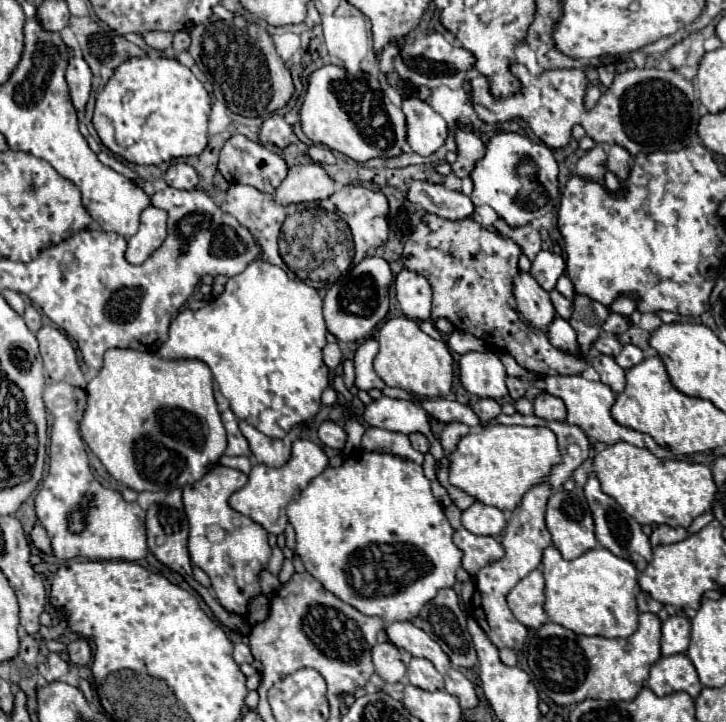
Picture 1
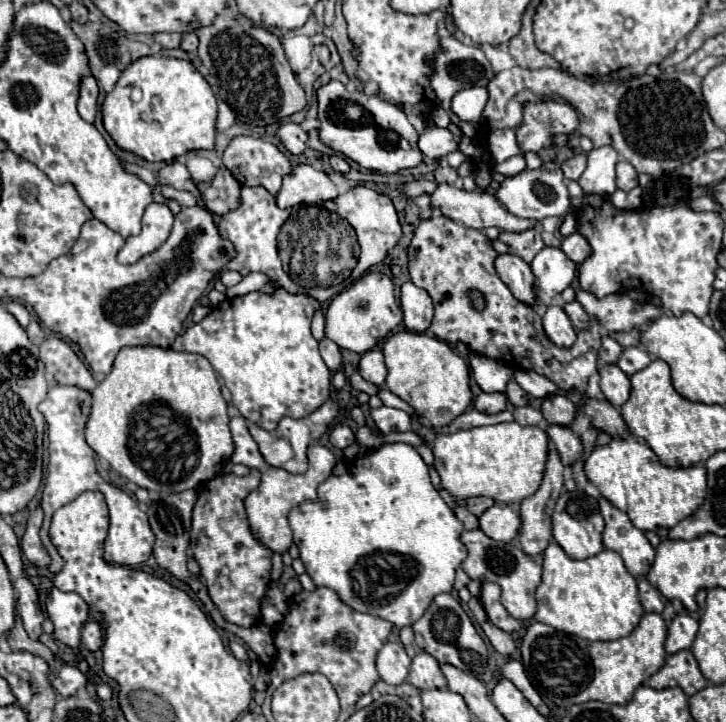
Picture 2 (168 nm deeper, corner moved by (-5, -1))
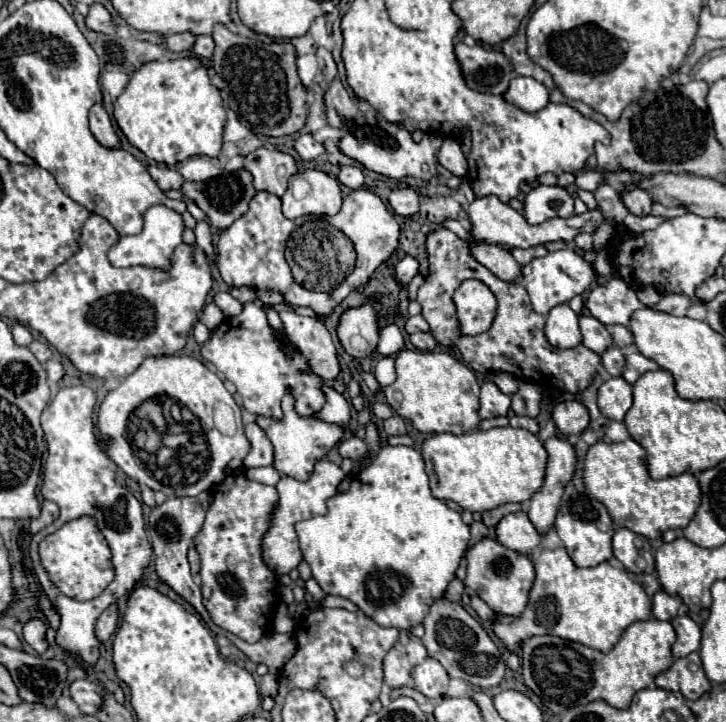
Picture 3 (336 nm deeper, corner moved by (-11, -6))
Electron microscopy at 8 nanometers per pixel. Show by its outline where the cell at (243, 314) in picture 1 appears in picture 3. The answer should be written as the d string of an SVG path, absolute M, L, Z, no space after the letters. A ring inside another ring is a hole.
M247 302L239 316L225 318L211 332L209 340L201 344L201 356L237 386L243 408L255 416L281 420L281 398L287 392L295 396L295 412L303 418L315 416L325 404L323 378L311 370L309 360L299 350L283 342L277 330L269 326L263 308L253 302Z

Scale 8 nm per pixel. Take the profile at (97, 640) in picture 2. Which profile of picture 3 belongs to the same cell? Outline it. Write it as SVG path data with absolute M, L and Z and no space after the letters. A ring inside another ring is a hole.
M113 604L113 606L109 606L109 608L99 616L99 620L97 620L97 624L95 624L95 634L97 634L97 638L99 638L101 642L105 642L105 640L109 640L109 636L115 632L115 628L117 628L117 606Z

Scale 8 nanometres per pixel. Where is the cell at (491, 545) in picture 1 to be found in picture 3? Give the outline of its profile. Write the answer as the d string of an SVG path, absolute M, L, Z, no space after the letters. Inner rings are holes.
M481 538L477 544L473 544L467 550L465 558L467 558L465 586L473 588L495 612L501 612L513 618L521 616L535 582L535 566L529 560L529 556L499 544L495 538Z

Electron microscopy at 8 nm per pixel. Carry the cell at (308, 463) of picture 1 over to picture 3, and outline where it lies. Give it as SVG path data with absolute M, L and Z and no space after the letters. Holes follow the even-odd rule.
M323 458L315 464L315 470L307 482L299 482L295 478L281 476L281 480L275 486L279 492L279 502L271 514L269 530L263 536L263 560L275 574L287 574L293 568L297 568L297 564L301 562L301 550L299 550L299 542L297 542L297 534L295 534L295 524L299 520L305 520L305 518L317 516L317 514L327 514L325 502L327 502L327 498L331 498L337 492L337 486L343 478L345 478L343 470L327 458Z

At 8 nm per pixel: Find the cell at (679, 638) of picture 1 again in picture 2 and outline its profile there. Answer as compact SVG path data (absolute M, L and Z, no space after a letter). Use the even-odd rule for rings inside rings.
M675 615L669 625L669 635L665 641L665 651L669 655L689 649L697 635L697 621L689 615Z

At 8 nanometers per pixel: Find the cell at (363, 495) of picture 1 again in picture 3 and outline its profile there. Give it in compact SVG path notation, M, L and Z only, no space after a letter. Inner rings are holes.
M409 446L381 448L377 458L353 478L347 492L329 498L329 512L325 516L301 520L295 524L295 530L303 558L325 594L343 596L377 624L397 630L419 626L427 608L443 598L471 538L469 526L461 520L461 514L447 508L445 502L431 494L425 460L419 450Z

